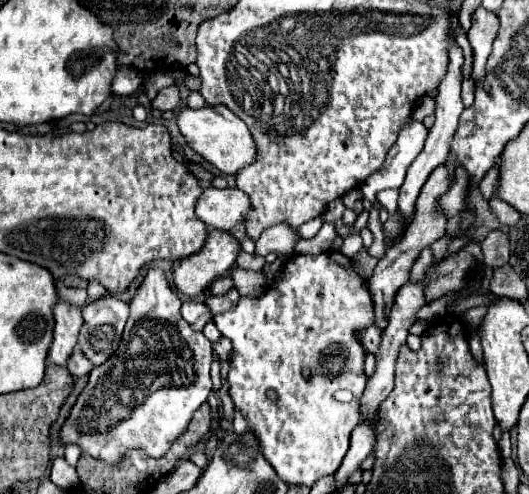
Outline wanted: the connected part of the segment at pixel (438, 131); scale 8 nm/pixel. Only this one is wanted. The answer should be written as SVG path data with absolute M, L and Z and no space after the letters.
M454 44L454 46L450 48L448 72L446 72L444 80L442 80L440 86L438 86L438 96L434 98L434 100L436 100L436 114L434 114L434 116L436 116L436 122L434 122L432 130L428 132L428 138L426 138L426 144L424 144L422 152L420 152L418 158L410 164L408 172L406 172L406 178L404 178L404 184L400 186L400 198L398 198L400 232L398 232L398 236L394 236L394 238L390 238L390 240L386 242L386 248L392 248L394 244L400 242L400 238L402 238L402 234L404 234L404 228L406 228L406 224L408 224L406 218L410 218L410 216L414 214L414 204L416 204L416 198L418 198L418 194L420 194L420 188L424 186L424 182L426 182L426 178L430 176L430 172L432 172L436 166L444 164L446 158L448 158L448 154L450 154L450 142L452 142L454 130L456 130L456 126L458 126L458 118L460 118L460 114L462 114L462 110L464 110L462 98L460 98L460 66L462 66L462 50L458 48L458 44Z

